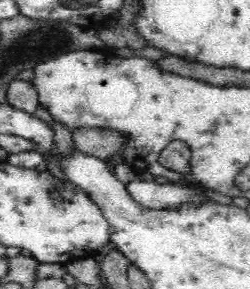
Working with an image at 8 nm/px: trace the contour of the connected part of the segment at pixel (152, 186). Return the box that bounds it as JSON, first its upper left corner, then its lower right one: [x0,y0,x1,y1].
[127,179,211,210]

